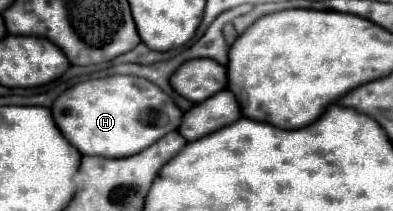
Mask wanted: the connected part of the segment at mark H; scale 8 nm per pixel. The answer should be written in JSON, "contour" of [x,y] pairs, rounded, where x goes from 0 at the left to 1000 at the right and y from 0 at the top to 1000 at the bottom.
{"contour":[[[331,355],[229,374],[168,422],[132,498],[132,545],[158,640],[209,725],[254,744],[331,744],[463,583],[458,507],[387,384]]]}

